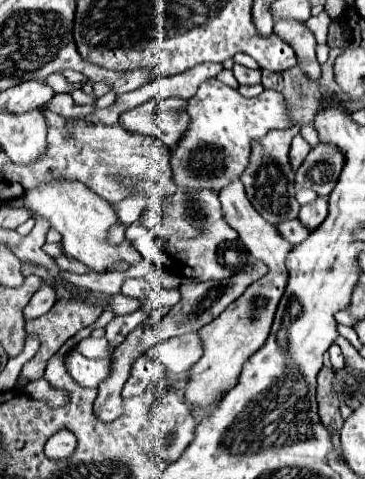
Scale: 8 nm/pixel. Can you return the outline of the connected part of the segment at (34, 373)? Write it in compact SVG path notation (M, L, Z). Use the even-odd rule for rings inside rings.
M56 301L54 307L38 317L38 319L32 319L26 323L26 331L28 333L36 333L40 337L40 349L38 353L22 367L20 371L20 377L22 379L28 379L28 381L36 381L36 379L42 379L44 377L44 369L46 369L46 361L66 343L66 339L70 339L76 331L80 331L82 327L88 327L90 323L94 323L98 317L100 317L102 309L96 309L96 305L84 305L84 303L68 303L68 301Z

